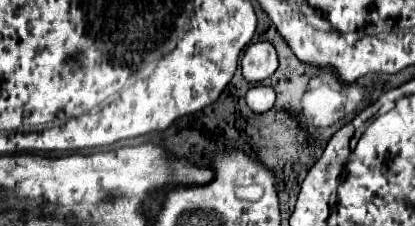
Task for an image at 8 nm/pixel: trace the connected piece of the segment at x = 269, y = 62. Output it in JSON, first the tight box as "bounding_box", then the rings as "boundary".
{"bounding_box":[242,43,278,83],"boundary":[[[252,43],[242,57],[242,75],[248,83],[260,83],[278,69],[278,55],[272,43]]]}

